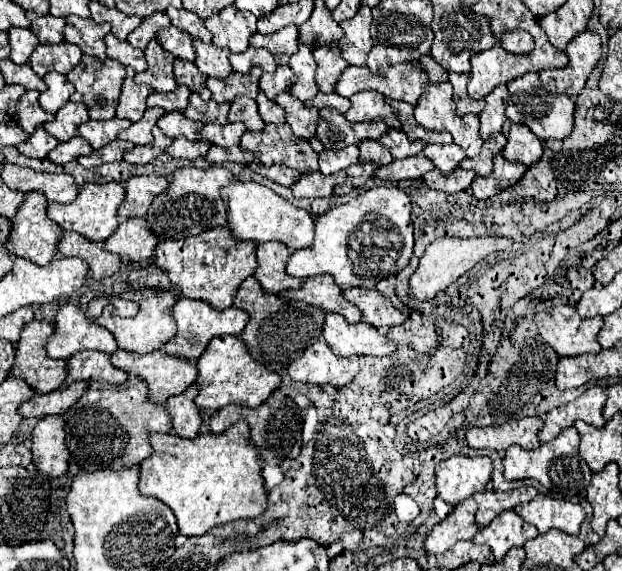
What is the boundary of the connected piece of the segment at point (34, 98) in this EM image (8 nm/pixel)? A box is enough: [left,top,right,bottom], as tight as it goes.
[16,91,52,133]

